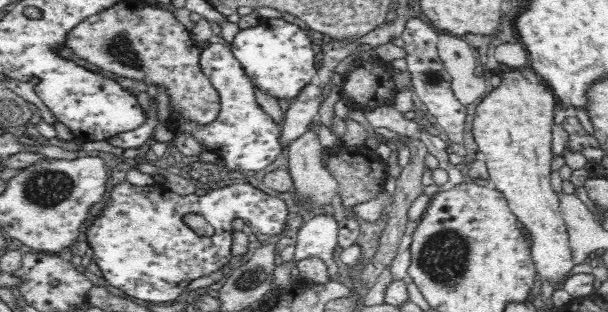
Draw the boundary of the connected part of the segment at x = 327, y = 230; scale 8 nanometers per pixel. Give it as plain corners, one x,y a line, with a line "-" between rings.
317,214
294,233
297,237
295,260
309,257
321,258
327,265
330,278
337,274
338,265
333,254
338,248
339,230
333,215

